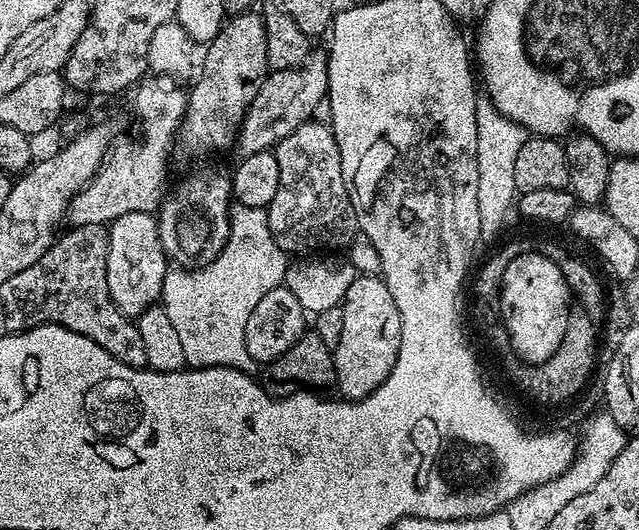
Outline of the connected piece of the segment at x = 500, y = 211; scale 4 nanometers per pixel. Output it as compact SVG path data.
M490 99L476 100L477 107L477 191L479 192L480 238L495 237L499 228L507 221L507 212L512 212L517 201L515 188L515 160L525 147L528 132L515 121L511 121Z

